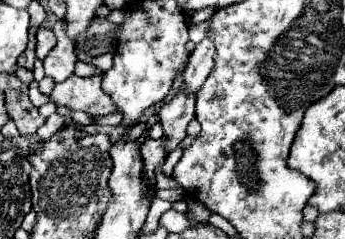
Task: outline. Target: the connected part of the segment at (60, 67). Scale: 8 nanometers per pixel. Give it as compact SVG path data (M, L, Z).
M57 20L53 26L53 32L57 36L57 46L53 48L51 54L47 54L47 58L43 60L45 66L45 76L53 78L55 82L63 82L65 78L69 78L73 74L75 62L77 62L77 54L75 54L75 46L73 42L67 38L65 30L63 30L63 22Z

